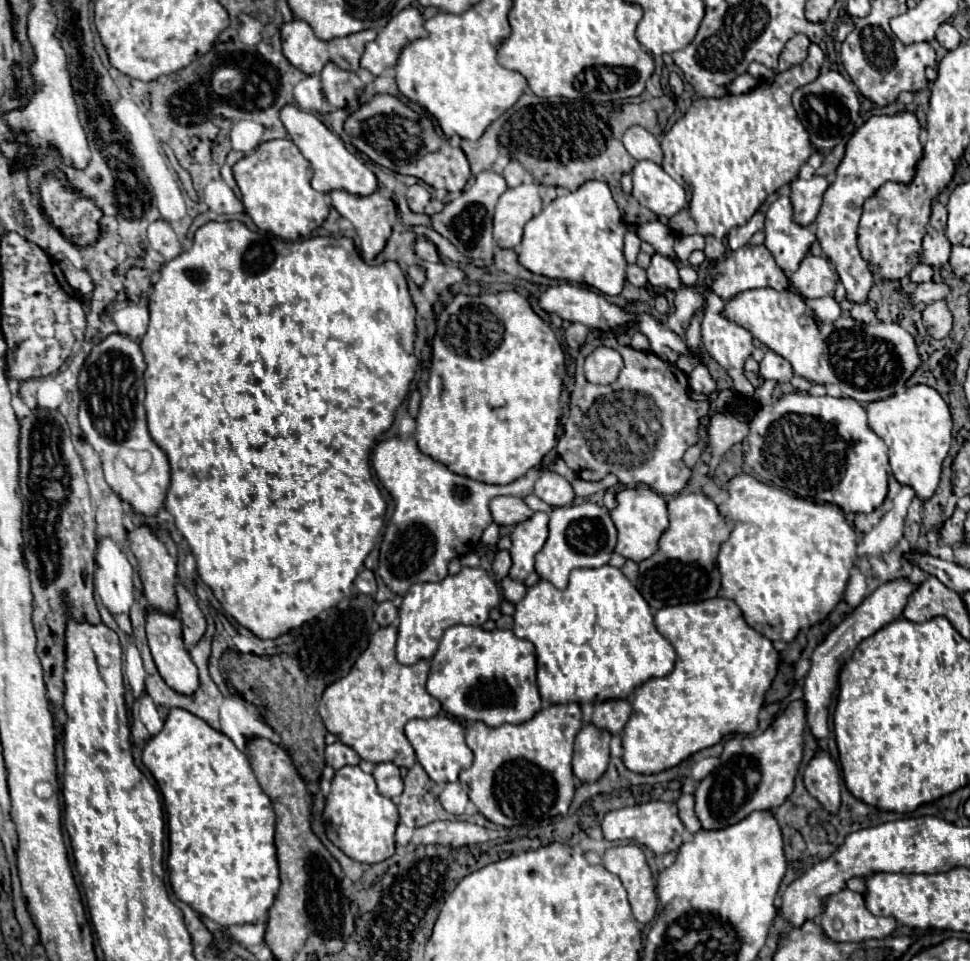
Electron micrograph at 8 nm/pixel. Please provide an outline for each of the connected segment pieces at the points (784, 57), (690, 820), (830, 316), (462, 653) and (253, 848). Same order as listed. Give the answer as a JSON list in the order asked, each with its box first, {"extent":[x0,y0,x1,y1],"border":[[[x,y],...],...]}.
[{"extent":[778,34,810,72],"border":[[[798,34],[798,36],[790,38],[786,42],[786,48],[780,54],[780,70],[778,72],[788,70],[790,66],[802,64],[806,60],[806,56],[808,56],[808,46],[810,46],[810,40],[804,34]]]},{"extent":[676,794,702,834],"border":[[[684,794],[684,796],[680,796],[680,800],[676,804],[678,804],[680,820],[686,826],[686,830],[692,832],[692,834],[696,834],[702,826],[698,824],[698,818],[696,818],[696,812],[694,812],[694,796]]]},{"extent":[806,300,842,324],"border":[[[806,300],[806,302],[816,312],[818,322],[828,324],[830,320],[836,320],[842,314],[842,308],[836,302],[816,302],[816,300]]]},{"extent":[426,626,542,728],"border":[[[452,626],[444,632],[436,656],[430,660],[430,676],[426,682],[430,696],[438,698],[442,708],[454,718],[466,722],[484,722],[490,728],[510,724],[522,724],[530,720],[542,706],[542,698],[536,686],[536,658],[534,646],[528,640],[516,638],[510,630],[484,630],[480,626]]]},{"extent":[142,708,280,926],"border":[[[172,708],[162,732],[152,736],[144,746],[142,762],[158,782],[168,812],[170,852],[166,868],[174,894],[220,926],[266,920],[268,908],[280,888],[274,846],[276,820],[272,802],[262,792],[246,754],[240,752],[226,734],[214,730],[202,718],[184,708]]]}]

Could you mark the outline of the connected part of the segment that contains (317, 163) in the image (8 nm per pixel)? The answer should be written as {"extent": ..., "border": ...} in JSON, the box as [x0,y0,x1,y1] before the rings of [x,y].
{"extent":[280,104,378,196],"border":[[[286,104],[280,110],[280,120],[290,136],[290,140],[300,148],[300,152],[304,154],[306,160],[310,160],[312,164],[312,188],[318,192],[328,194],[330,190],[346,190],[358,196],[368,196],[372,192],[376,192],[378,182],[374,172],[354,154],[350,154],[344,146],[344,142],[340,140],[340,136],[336,136],[334,132],[330,132],[326,128],[326,124],[322,120],[318,120],[312,112],[304,112],[300,108],[296,108],[294,104]]]}

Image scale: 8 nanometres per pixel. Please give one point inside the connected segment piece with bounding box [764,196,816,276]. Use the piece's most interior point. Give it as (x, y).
(788, 243)

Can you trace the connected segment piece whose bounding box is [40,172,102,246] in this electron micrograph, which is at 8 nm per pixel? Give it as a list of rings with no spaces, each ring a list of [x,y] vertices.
[[[50,172],[44,176],[42,184],[40,184],[40,196],[42,196],[42,208],[46,212],[46,216],[50,218],[50,222],[54,226],[58,226],[72,242],[86,246],[86,244],[94,244],[96,236],[100,232],[98,228],[98,220],[102,216],[102,212],[94,206],[92,200],[80,198],[78,194],[70,192],[64,188],[66,186],[66,176],[60,172]]]

